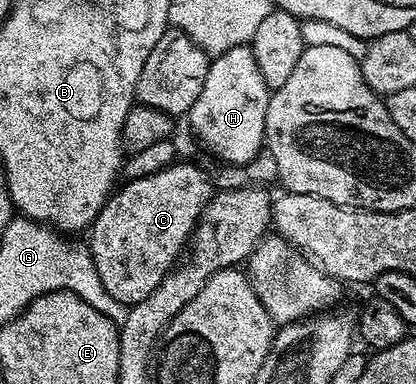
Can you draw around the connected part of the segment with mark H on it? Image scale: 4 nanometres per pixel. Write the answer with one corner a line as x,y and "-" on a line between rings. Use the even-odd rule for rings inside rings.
251,44
230,47
230,51
215,54
209,60
206,83
202,83
202,91
198,94
198,99
194,99
194,103
188,108
186,120
192,128
193,135
214,156
221,157
224,165
245,165
250,163
250,159
259,155
261,149
265,148
264,132
266,131
266,107
269,96
268,84
262,79
262,73
258,71

